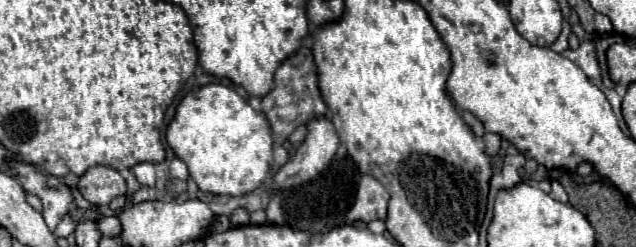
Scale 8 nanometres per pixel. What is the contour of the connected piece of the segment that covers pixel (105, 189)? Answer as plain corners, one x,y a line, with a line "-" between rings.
92,166
86,174
80,176
78,182
80,194
92,204
110,204
120,194
126,194
126,182
118,174
118,170
106,166

